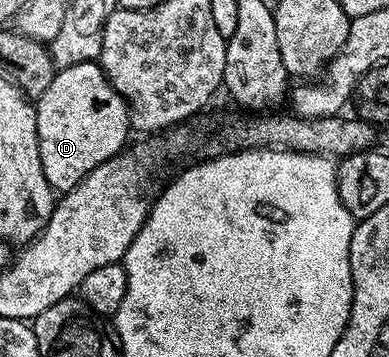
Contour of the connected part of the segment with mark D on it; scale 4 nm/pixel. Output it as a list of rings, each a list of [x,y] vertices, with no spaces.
[[[93,61],[58,70],[45,95],[37,98],[35,114],[41,171],[45,171],[45,179],[55,191],[66,191],[81,183],[89,171],[116,156],[128,144],[127,104],[111,86],[103,68]]]

